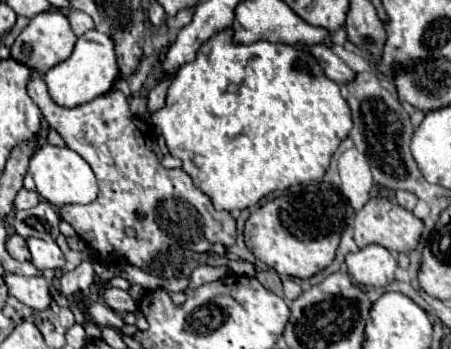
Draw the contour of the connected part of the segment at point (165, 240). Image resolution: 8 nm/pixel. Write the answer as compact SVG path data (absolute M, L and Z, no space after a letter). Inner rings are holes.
M36 69L30 71L28 95L40 107L44 119L62 135L66 145L92 167L98 179L100 193L92 203L64 205L60 209L60 217L74 227L90 253L98 255L98 261L106 265L130 263L146 273L156 273L160 279L178 279L182 273L162 259L170 247L210 253L216 243L224 247L234 245L236 219L228 211L216 211L184 169L166 169L158 161L150 145L148 125L142 125L130 111L130 99L120 89L66 109L50 97L44 75ZM124 227L132 227L136 237L126 237Z

